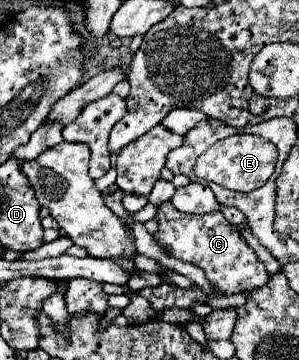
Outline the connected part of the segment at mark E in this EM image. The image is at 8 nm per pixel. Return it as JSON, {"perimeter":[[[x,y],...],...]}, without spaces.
{"perimeter":[[[239,133],[233,137],[225,137],[223,141],[217,141],[203,155],[199,155],[197,163],[193,167],[193,173],[199,179],[209,179],[225,189],[253,191],[271,177],[271,173],[275,169],[275,161],[277,161],[277,149],[273,147],[273,143],[269,143],[267,139],[261,139],[261,137]]]}

